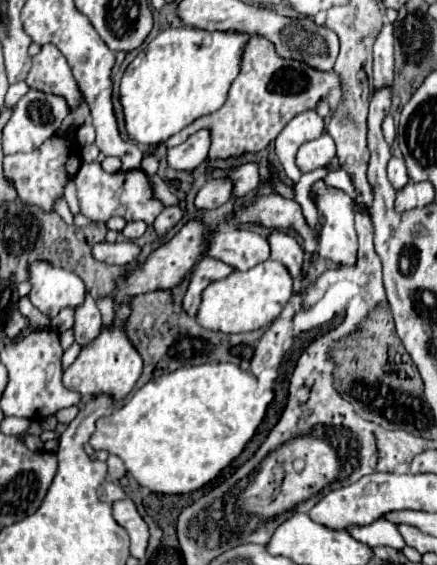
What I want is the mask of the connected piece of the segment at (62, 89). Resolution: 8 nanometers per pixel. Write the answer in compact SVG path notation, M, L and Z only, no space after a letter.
M52 43L42 45L42 51L32 57L32 69L26 77L26 83L32 89L62 95L70 107L76 107L82 101L78 83L72 77L66 57Z

